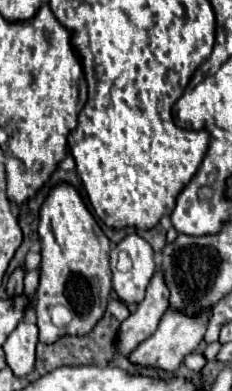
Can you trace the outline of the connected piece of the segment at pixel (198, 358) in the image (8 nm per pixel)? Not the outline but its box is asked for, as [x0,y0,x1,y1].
[184,353,208,371]

